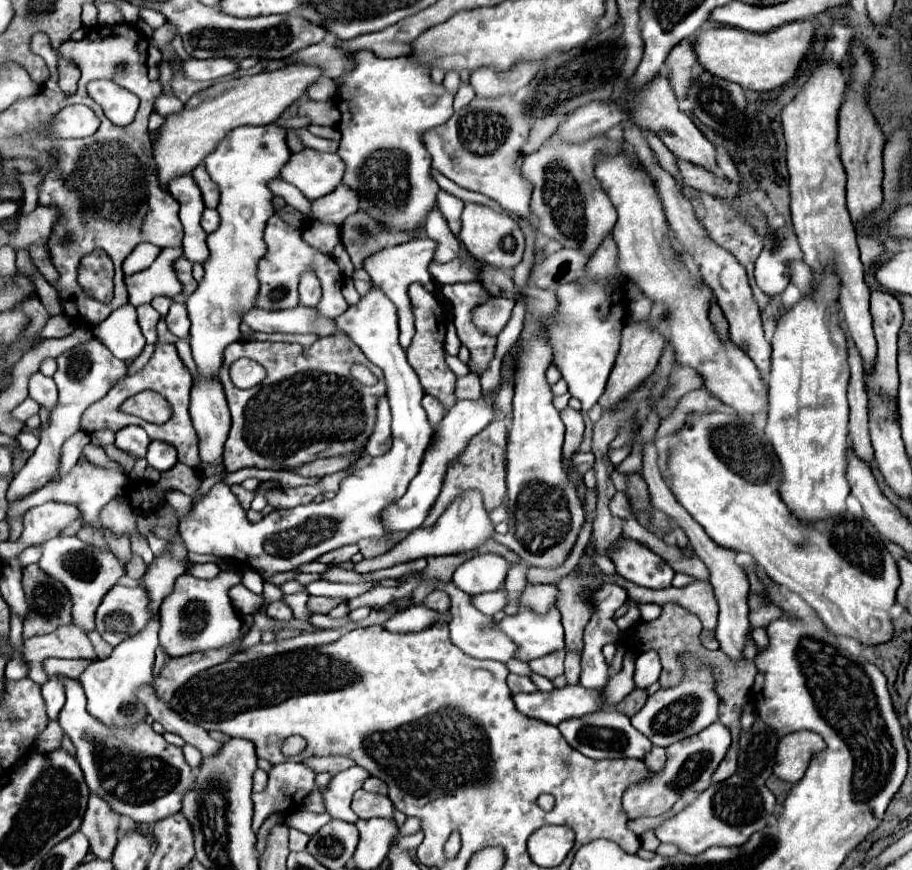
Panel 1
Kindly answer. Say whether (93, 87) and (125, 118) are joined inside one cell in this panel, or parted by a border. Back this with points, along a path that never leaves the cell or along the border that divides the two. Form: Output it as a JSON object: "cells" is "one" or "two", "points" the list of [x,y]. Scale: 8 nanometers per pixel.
{"cells":"one","points":[[103,99],[122,106]]}

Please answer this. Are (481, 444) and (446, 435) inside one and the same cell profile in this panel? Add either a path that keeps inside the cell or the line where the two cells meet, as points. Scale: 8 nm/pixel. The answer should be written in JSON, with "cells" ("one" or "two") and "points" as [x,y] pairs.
{"cells":"two","points":[[441,490],[449,464],[459,454],[463,453],[463,450],[467,447],[467,442],[474,438],[475,434],[484,430],[495,420]]}

